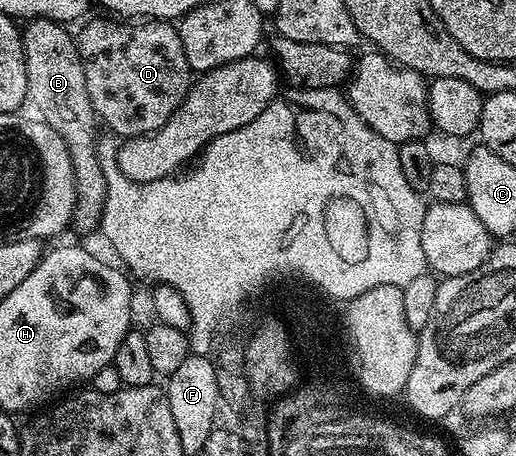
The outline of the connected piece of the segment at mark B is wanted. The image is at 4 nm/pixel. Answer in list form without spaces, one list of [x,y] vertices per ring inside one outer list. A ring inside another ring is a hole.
[[[32,19],[22,28],[27,99],[39,107],[38,118],[49,124],[65,141],[75,170],[75,208],[71,222],[74,230],[87,235],[98,228],[105,209],[105,173],[101,155],[95,152],[97,116],[89,101],[85,69],[79,56],[76,36],[66,26],[52,19]]]

